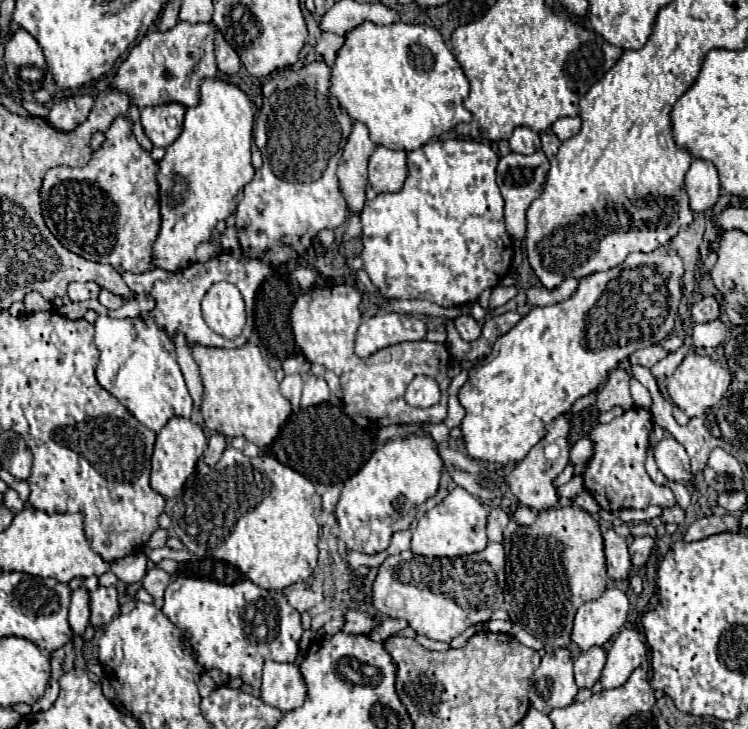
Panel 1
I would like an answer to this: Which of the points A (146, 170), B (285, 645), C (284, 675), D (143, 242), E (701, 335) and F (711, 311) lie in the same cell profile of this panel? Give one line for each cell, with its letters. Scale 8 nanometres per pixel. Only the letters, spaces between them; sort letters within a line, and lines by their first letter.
A D
B
C
E
F

